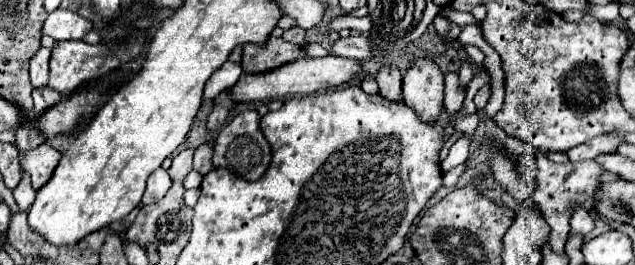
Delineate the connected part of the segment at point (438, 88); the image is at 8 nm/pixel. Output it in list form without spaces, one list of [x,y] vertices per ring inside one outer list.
[[[416,58],[404,72],[402,98],[420,114],[422,120],[436,120],[444,106],[444,76],[440,66],[430,58]]]

